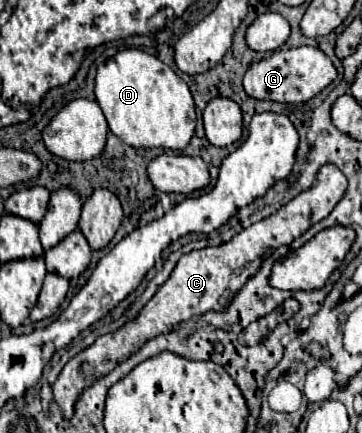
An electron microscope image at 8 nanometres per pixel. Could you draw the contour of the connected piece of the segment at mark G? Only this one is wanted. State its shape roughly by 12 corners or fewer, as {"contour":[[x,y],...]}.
{"contour":[[314,46],[276,50],[244,74],[258,100],[306,102],[336,78]]}

